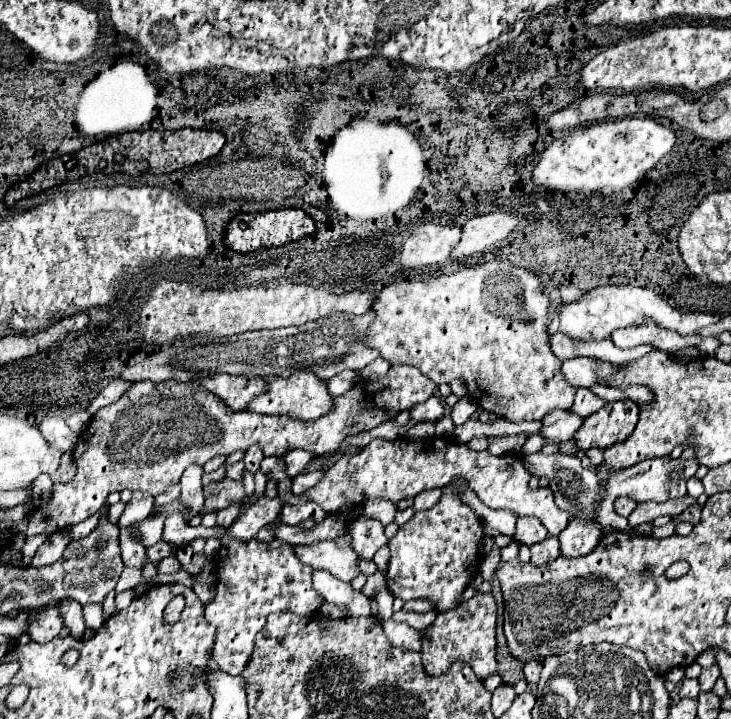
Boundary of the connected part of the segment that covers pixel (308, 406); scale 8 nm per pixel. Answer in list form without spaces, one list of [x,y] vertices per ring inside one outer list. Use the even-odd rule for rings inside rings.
[[[299,370],[287,378],[275,378],[269,384],[269,392],[265,392],[265,396],[257,396],[257,400],[249,404],[249,410],[257,414],[275,414],[295,418],[301,422],[313,422],[333,410],[333,400],[335,396],[327,390],[325,380],[317,378],[311,370]]]

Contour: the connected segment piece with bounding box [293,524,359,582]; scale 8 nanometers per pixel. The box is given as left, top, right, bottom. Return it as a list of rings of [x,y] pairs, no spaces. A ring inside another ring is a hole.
[[[349,524],[340,537],[331,541],[309,544],[309,546],[293,546],[295,556],[305,560],[315,570],[327,570],[343,582],[351,582],[359,576],[357,568],[357,552],[351,546]]]

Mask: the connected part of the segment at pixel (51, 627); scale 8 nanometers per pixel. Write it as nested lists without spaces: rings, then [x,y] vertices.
[[[49,608],[49,612],[45,612],[45,616],[41,616],[41,620],[37,620],[37,624],[29,626],[29,634],[31,634],[31,640],[45,644],[45,642],[53,640],[61,628],[63,628],[63,620],[59,618],[59,610]]]

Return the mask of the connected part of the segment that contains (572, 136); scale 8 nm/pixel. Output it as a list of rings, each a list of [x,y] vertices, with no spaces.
[[[623,118],[615,122],[580,128],[553,140],[541,154],[532,172],[532,181],[551,191],[571,191],[587,194],[605,190],[619,194],[637,180],[645,178],[655,164],[673,148],[675,132],[657,124],[651,118]]]

